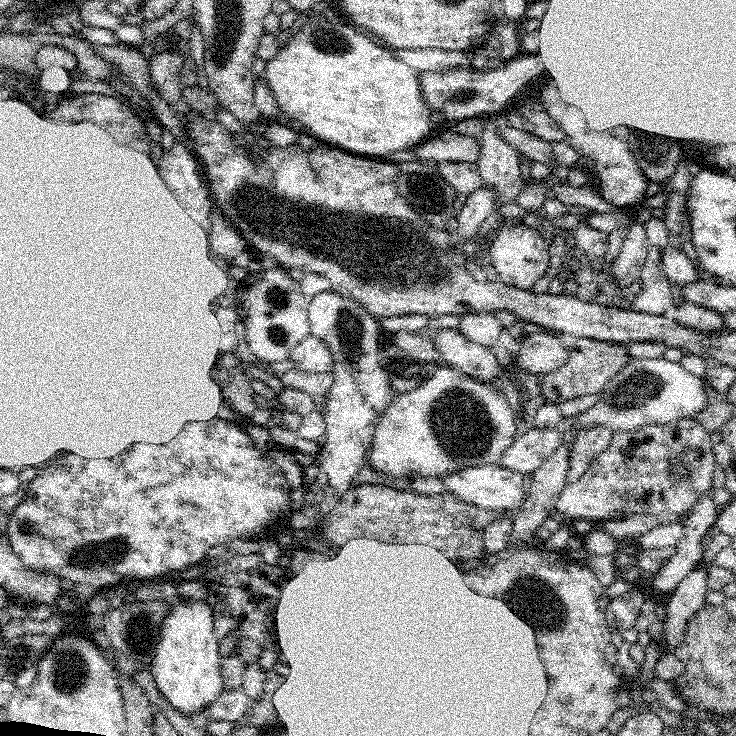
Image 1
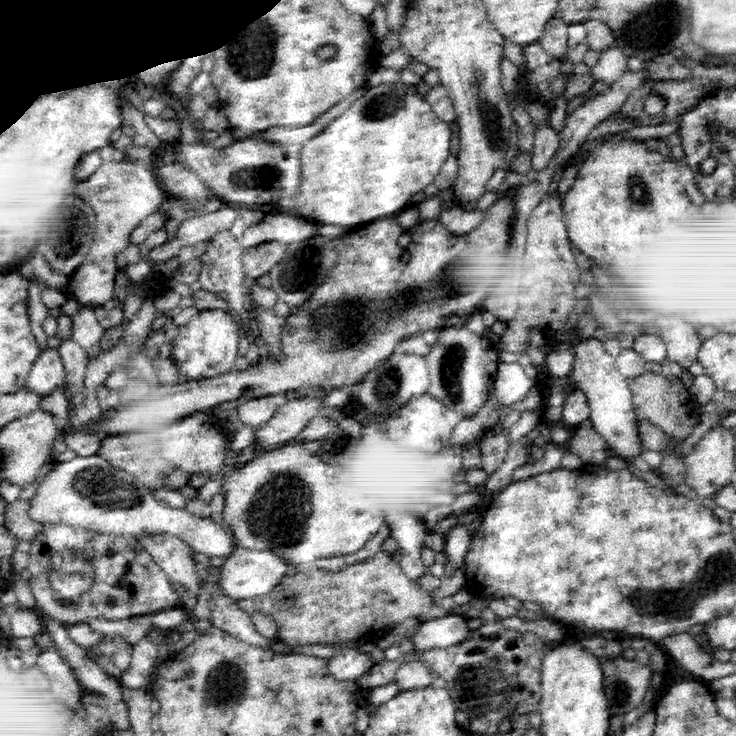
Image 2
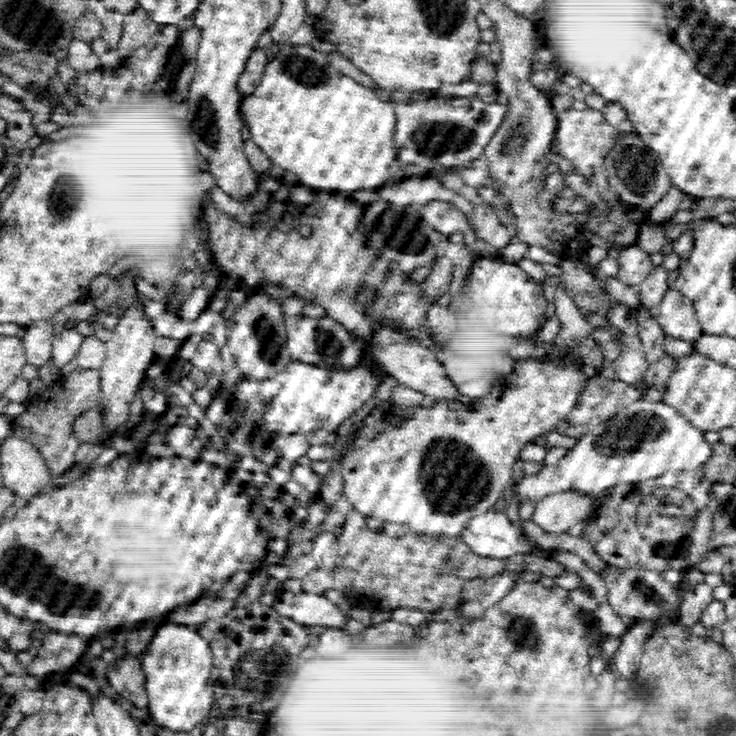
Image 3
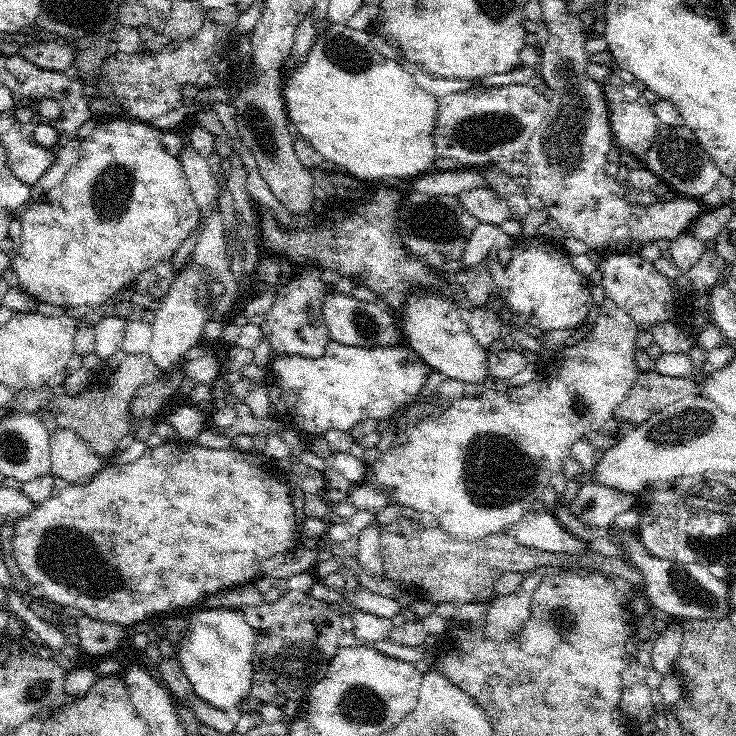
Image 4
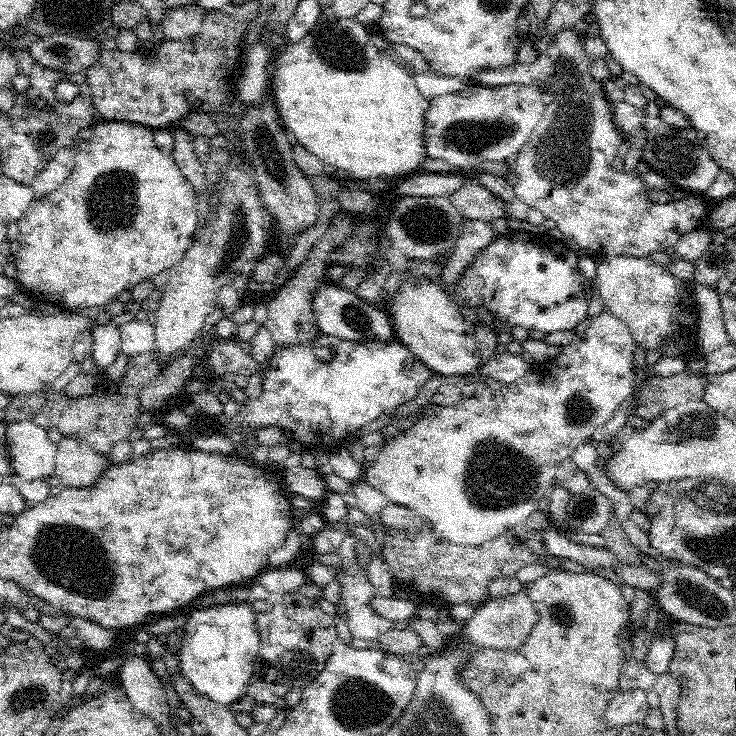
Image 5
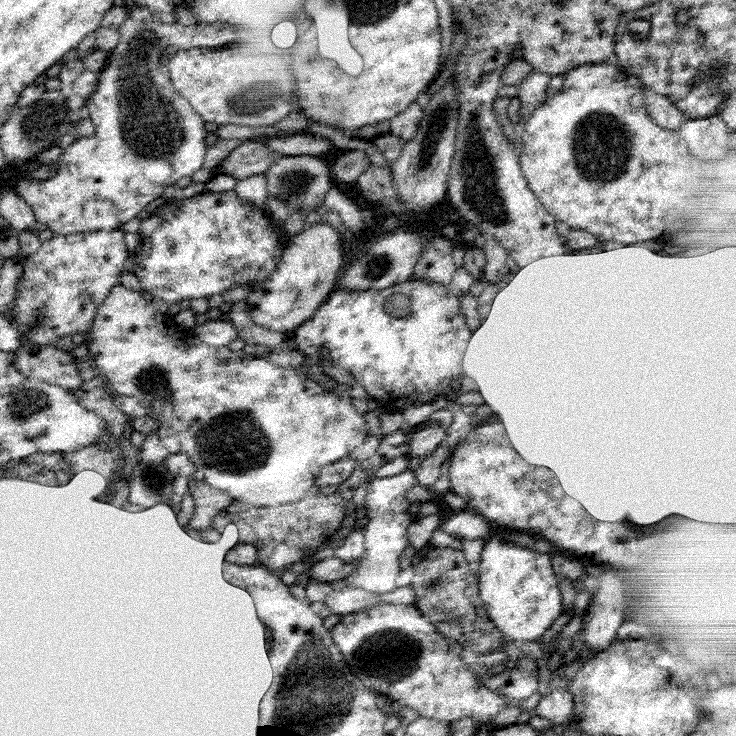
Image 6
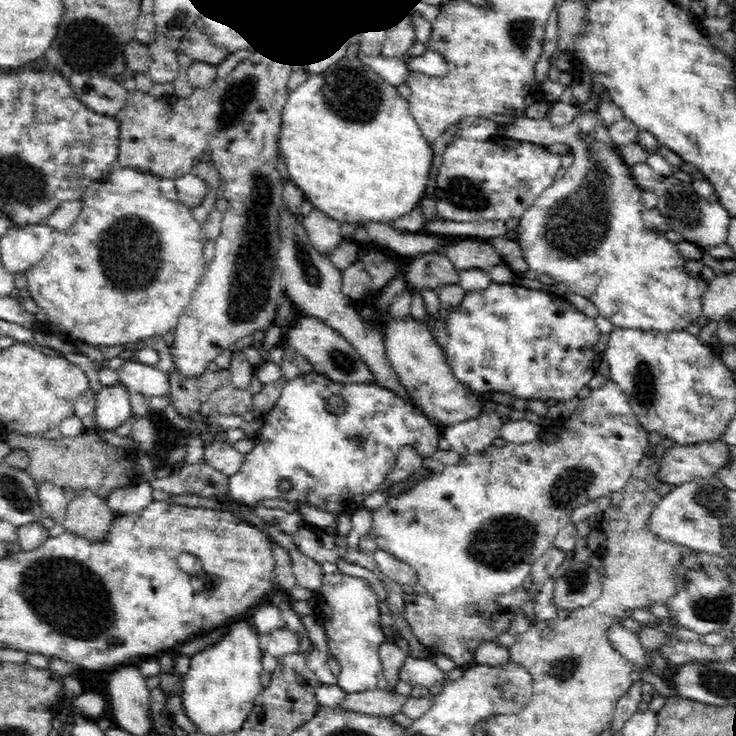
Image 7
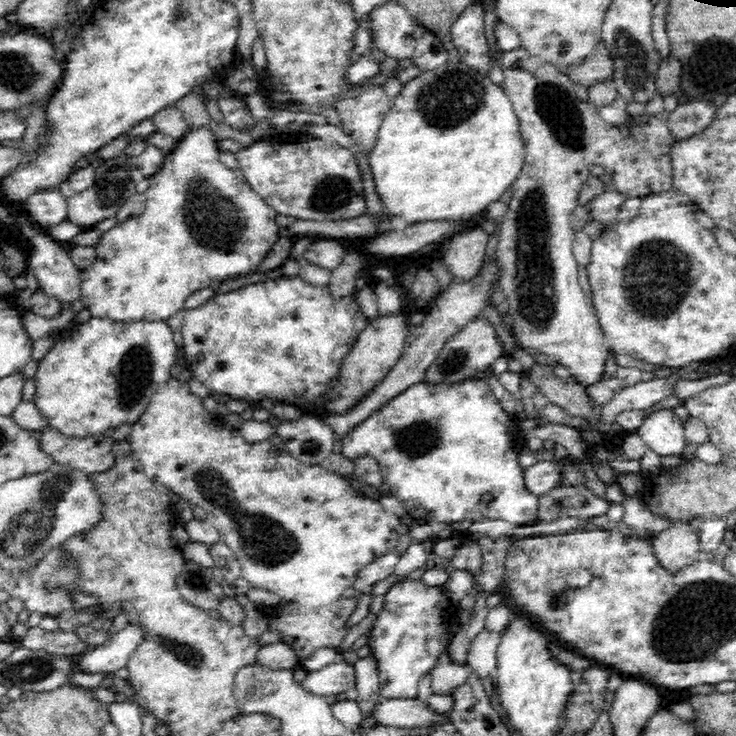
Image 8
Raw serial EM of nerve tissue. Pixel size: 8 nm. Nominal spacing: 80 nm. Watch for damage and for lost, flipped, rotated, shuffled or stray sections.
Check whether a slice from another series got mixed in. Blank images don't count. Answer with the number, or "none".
none

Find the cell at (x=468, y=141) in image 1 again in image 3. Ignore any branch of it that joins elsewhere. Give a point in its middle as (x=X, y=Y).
(x=416, y=190)

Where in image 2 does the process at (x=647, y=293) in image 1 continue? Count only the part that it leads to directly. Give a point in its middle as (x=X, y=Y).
(x=74, y=356)

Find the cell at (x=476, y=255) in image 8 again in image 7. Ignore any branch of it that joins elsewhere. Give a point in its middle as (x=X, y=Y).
(x=322, y=230)

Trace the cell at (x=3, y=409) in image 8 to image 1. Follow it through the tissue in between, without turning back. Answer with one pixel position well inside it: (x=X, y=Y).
(x=678, y=269)

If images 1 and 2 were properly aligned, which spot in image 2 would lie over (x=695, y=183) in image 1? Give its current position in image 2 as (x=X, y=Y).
(x=26, y=285)

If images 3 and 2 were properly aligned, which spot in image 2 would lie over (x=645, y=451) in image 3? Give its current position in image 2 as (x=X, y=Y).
(x=87, y=508)

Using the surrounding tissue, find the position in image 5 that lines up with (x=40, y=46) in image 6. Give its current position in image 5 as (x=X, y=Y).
(x=668, y=73)

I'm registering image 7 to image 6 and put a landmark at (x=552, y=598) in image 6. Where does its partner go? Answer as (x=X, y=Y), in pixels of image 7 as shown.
(x=185, y=700)

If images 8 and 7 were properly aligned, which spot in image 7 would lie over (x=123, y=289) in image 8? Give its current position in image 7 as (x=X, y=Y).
(x=661, y=302)

